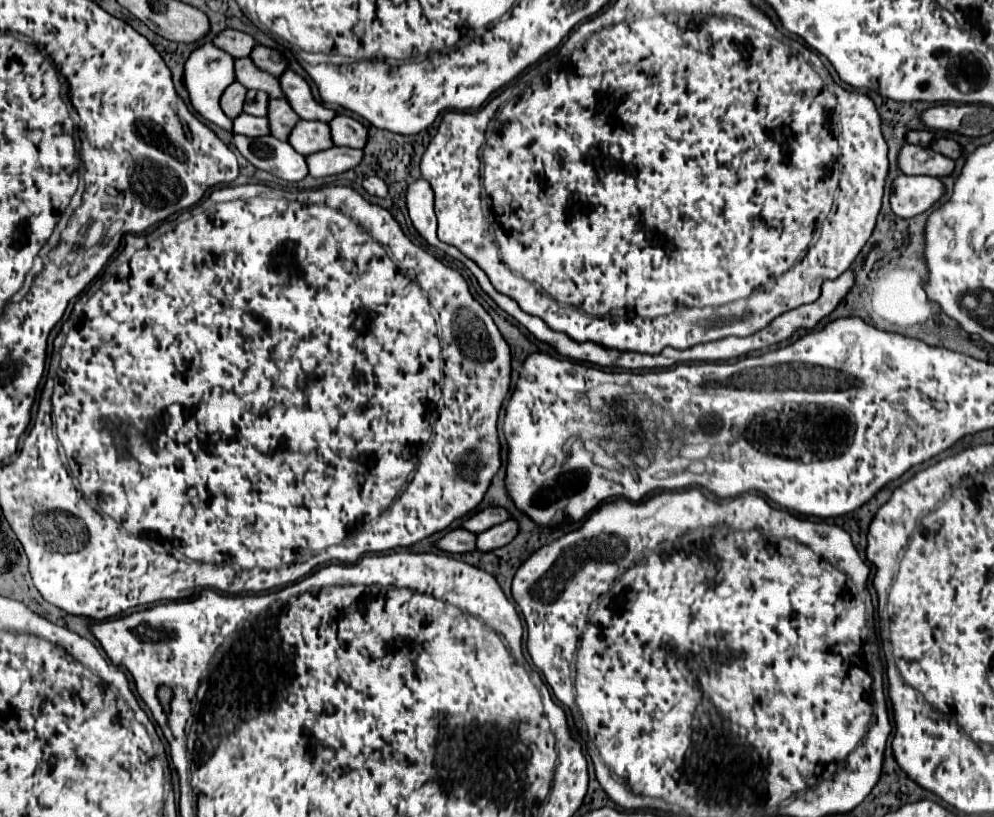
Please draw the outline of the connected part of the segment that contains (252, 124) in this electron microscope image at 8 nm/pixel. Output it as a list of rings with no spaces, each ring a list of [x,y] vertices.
[[[243,113],[237,119],[233,119],[233,133],[241,133],[241,135],[247,135],[247,137],[269,135],[269,119]]]

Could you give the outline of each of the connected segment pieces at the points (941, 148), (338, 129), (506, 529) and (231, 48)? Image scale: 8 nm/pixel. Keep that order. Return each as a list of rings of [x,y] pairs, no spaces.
[[[937,139],[937,141],[933,141],[931,147],[937,153],[941,153],[945,157],[951,157],[951,159],[959,159],[959,155],[961,155],[961,145],[953,139]]]
[[[337,115],[333,121],[329,121],[329,127],[335,145],[363,149],[367,143],[367,129],[347,115]]]
[[[509,519],[501,525],[495,525],[483,533],[479,533],[477,537],[477,549],[479,551],[493,551],[497,547],[503,547],[507,543],[511,543],[515,539],[515,535],[519,533],[519,525],[515,519]]]
[[[225,29],[223,33],[219,33],[213,41],[217,47],[225,49],[229,55],[233,55],[235,59],[241,59],[241,57],[249,57],[249,53],[253,51],[253,47],[257,45],[257,41],[243,33],[243,31],[235,31],[235,29]]]

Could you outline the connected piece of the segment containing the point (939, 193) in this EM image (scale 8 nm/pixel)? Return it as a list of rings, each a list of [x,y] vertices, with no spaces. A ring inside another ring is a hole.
[[[899,175],[893,181],[891,209],[895,215],[909,219],[931,209],[945,195],[945,185],[937,177]]]

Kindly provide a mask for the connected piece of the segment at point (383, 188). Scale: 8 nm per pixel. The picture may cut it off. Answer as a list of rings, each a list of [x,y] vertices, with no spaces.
[[[369,177],[363,181],[363,189],[369,193],[369,195],[375,195],[375,197],[387,197],[387,185],[383,179],[379,177]]]

